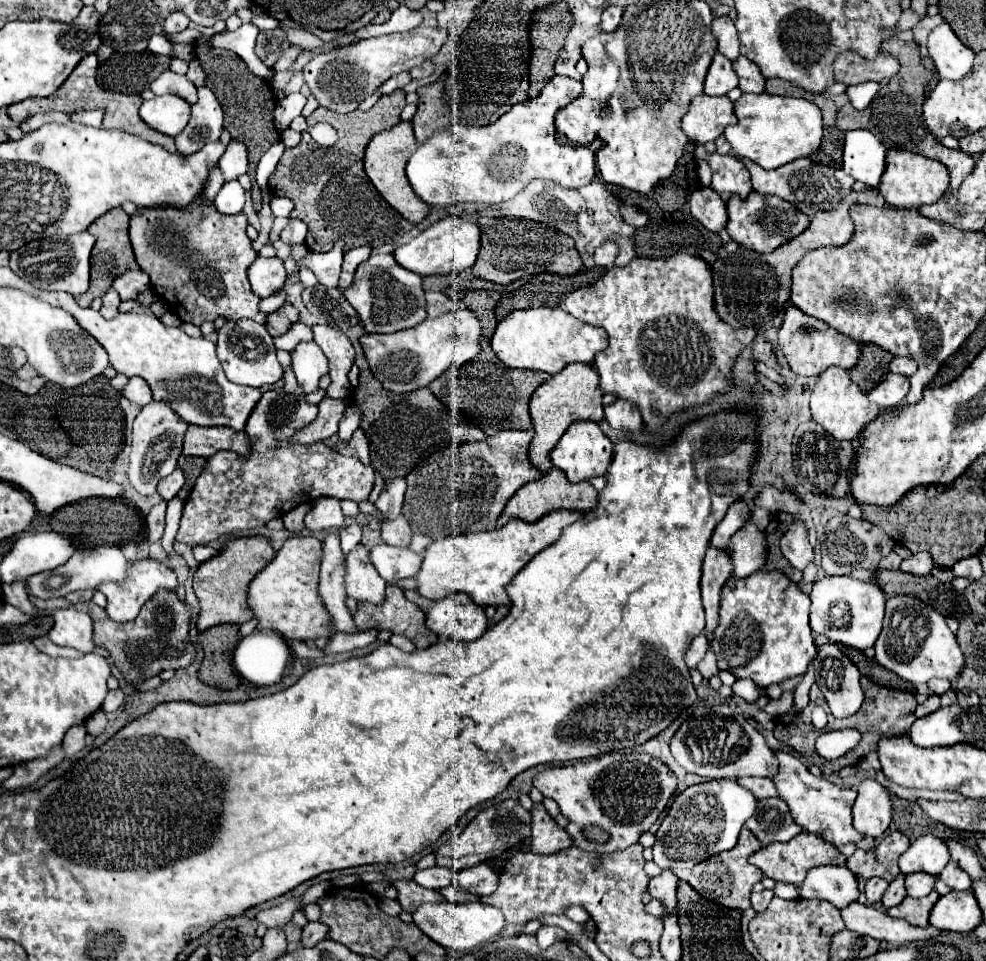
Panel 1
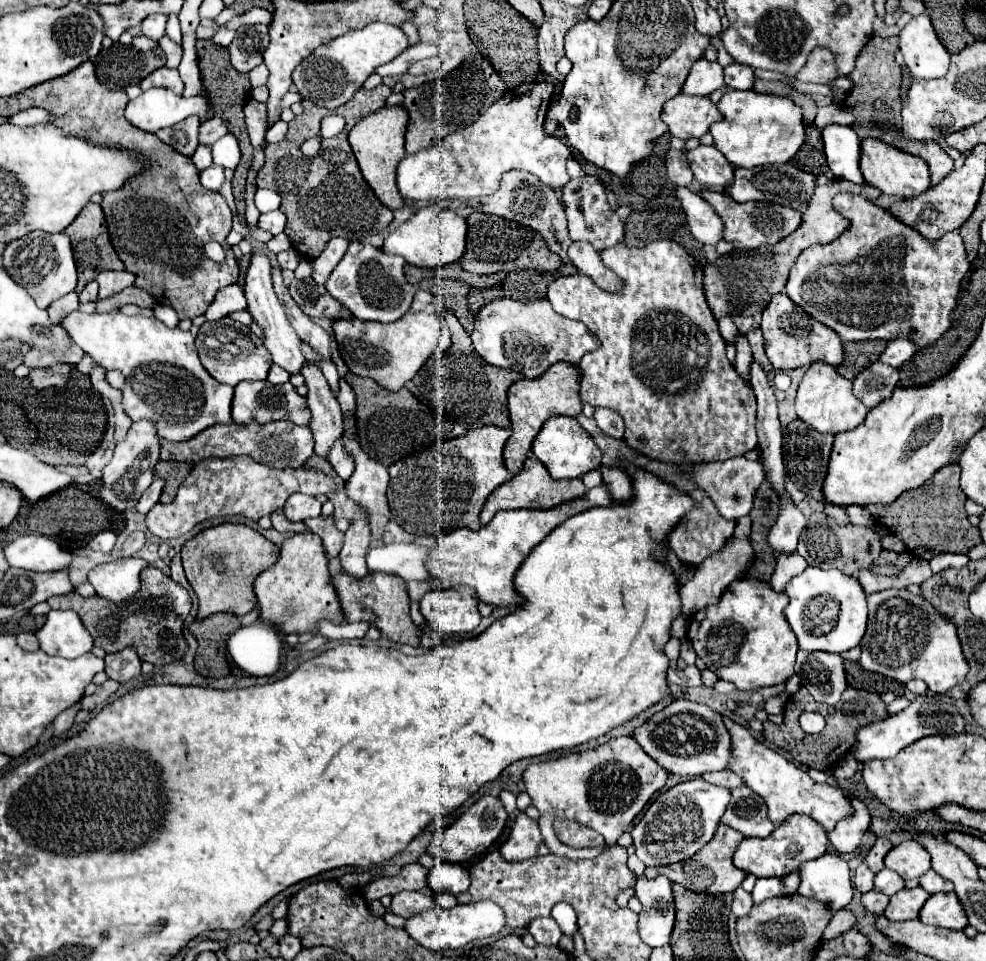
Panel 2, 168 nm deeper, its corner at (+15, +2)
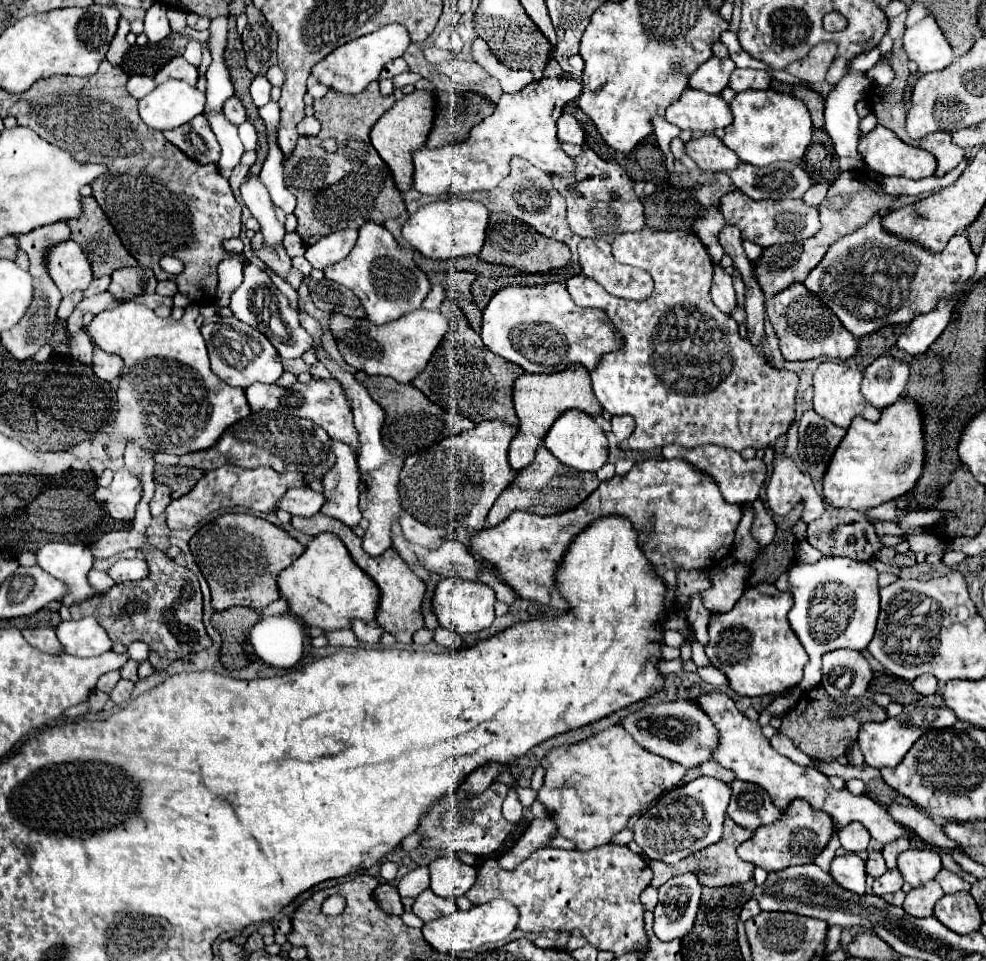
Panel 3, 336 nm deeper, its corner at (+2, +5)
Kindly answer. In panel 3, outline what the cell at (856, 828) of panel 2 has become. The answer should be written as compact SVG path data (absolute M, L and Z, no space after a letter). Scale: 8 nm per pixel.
M857 821L841 827L841 829L837 831L837 837L839 837L839 841L841 841L841 847L843 847L845 851L849 851L849 853L865 851L867 845L869 845L869 839L871 839L869 831L867 831L861 823L857 823Z

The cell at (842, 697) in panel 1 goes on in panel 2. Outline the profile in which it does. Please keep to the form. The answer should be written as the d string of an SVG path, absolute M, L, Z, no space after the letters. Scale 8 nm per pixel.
M800 650L796 658L796 674L812 698L828 706L838 704L846 690L844 660L838 654Z

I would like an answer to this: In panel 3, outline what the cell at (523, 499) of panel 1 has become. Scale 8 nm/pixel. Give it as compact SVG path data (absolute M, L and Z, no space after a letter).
M539 445L535 461L523 471L519 471L515 481L497 497L495 505L487 515L487 523L489 525L501 523L503 519L507 519L507 515L513 509L523 509L535 515L563 513L567 509L577 507L581 501L585 501L597 489L597 485L599 485L599 479L595 473L577 473L571 467L565 467L563 463L559 463L557 457L553 457L553 453L549 453L545 445Z

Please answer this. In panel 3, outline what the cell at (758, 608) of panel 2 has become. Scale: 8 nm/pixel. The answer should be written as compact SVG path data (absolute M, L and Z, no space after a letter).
M749 585L743 597L727 613L713 613L709 619L709 645L705 647L713 667L723 671L729 679L729 687L745 697L759 697L771 693L783 693L799 685L803 667L809 655L801 647L795 631L787 621L787 613L793 607L793 595L777 591L769 595L771 585Z

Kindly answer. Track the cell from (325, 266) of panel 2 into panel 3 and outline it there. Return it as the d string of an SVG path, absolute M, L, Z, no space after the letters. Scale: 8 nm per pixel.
M353 229L335 231L333 235L327 235L325 239L307 247L305 259L313 265L313 269L323 271L325 267L343 261L355 247L355 241L357 241L357 231Z

